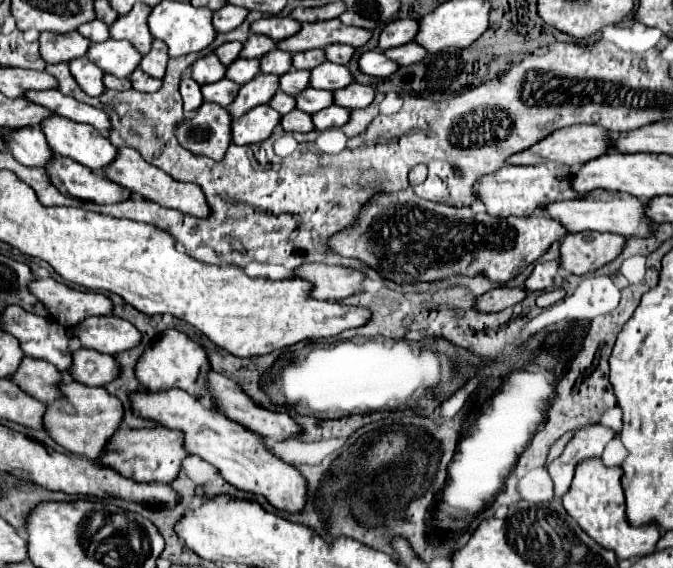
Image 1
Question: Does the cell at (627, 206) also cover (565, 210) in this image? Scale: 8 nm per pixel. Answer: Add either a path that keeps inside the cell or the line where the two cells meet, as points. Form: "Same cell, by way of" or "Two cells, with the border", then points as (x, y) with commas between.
Same cell, by way of (596, 207)

